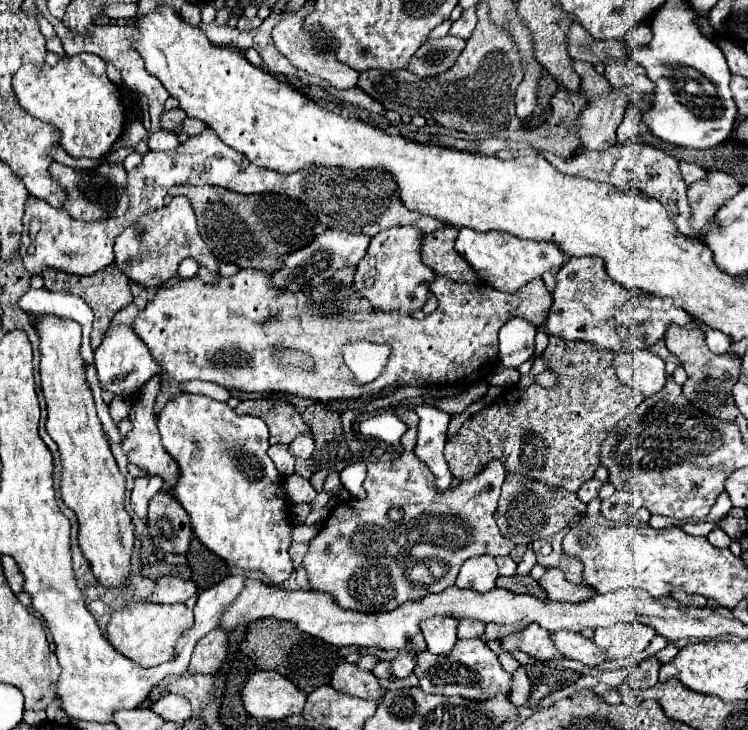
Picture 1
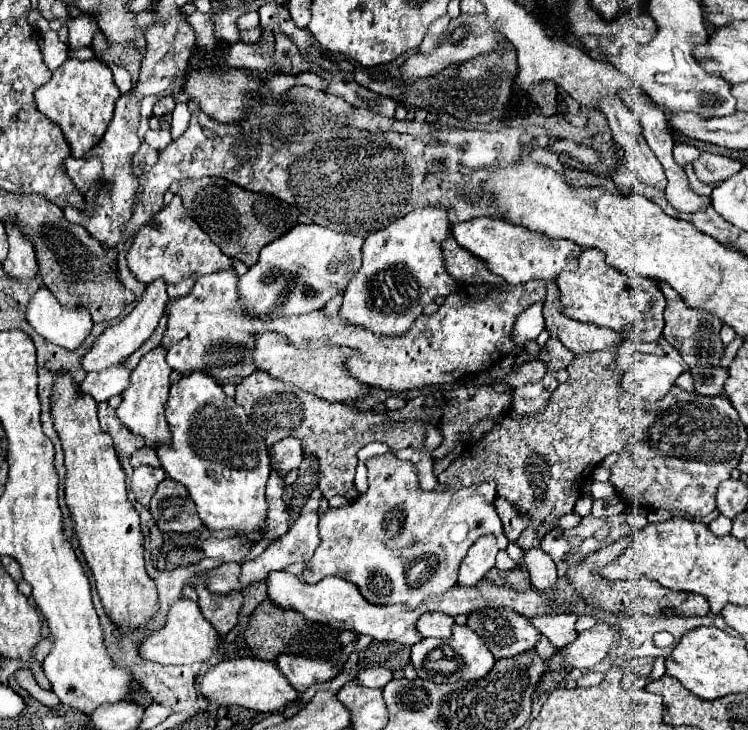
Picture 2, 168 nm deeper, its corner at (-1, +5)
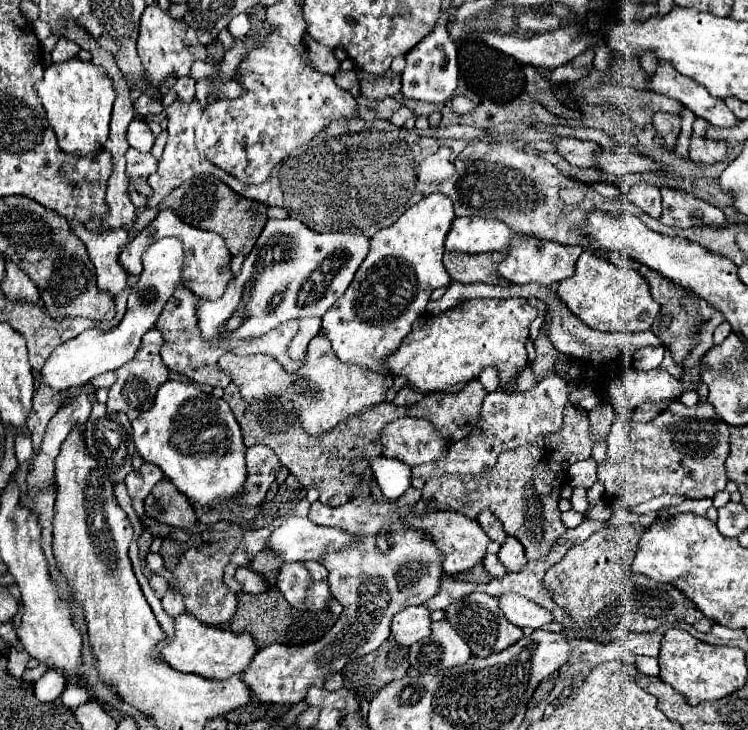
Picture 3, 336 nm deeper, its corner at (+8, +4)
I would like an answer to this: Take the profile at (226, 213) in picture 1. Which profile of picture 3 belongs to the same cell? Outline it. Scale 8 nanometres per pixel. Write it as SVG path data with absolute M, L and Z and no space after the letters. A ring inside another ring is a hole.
M199 175L199 177L189 179L187 183L173 189L159 203L159 207L173 209L175 215L179 215L179 219L189 223L191 227L219 233L225 239L231 255L247 255L253 249L255 241L259 239L259 235L267 223L267 209L269 209L267 205L263 205L259 201L251 201L247 197L237 195L235 191L231 191L223 181L219 181L213 175Z

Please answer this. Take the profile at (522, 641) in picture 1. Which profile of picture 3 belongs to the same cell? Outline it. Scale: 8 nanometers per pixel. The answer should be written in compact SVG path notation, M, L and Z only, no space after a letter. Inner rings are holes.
M485 593L469 595L467 599L453 603L445 613L447 613L447 621L469 643L471 653L475 657L489 657L491 653L505 651L507 647L511 647L511 643L517 643L523 637L523 631L505 619L503 611L499 609L499 601L491 595L485 595Z

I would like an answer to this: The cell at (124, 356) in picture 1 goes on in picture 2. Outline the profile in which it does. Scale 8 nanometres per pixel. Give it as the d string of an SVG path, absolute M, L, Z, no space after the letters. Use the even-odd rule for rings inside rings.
M124 364L112 366L100 374L86 376L86 380L80 384L82 394L90 394L96 402L110 400L116 394L122 394L128 388L128 378L130 378L130 368Z

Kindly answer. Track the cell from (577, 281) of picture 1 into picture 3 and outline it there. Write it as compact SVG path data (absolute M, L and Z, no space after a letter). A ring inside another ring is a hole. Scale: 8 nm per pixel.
M591 251L581 253L575 275L557 285L557 295L573 315L597 331L647 331L659 311L647 281L633 267L617 267Z

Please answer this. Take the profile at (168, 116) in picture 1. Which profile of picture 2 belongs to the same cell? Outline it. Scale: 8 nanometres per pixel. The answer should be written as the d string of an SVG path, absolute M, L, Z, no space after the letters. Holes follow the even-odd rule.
M162 96L156 104L154 104L154 116L164 116L164 114L170 114L172 110L174 110L174 106L176 106L176 102L174 102L174 98L172 96Z

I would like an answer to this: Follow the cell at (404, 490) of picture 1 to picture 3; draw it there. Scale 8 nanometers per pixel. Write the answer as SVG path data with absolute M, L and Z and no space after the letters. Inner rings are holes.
M373 495L355 497L339 507L315 501L309 519L317 525L339 527L359 539L357 545L341 549L327 549L321 565L329 571L329 585L333 597L343 605L343 613L333 629L319 641L307 645L269 645L261 649L253 663L243 673L245 683L265 703L299 703L311 685L323 687L325 679L341 671L351 659L375 651L391 633L391 619L409 605L427 603L437 591L443 577L443 555L429 535L411 527L403 519L407 515L429 515L445 511L431 507L423 499L411 505L397 505L397 501L375 499Z

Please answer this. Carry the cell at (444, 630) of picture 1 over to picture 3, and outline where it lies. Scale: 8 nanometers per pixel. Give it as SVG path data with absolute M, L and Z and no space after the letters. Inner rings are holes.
M405 607L393 619L391 637L401 645L413 645L431 635L431 623L431 611L427 607Z

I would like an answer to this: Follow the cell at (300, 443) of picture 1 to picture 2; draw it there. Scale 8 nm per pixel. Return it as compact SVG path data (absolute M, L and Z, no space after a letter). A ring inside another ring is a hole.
M284 438L280 442L276 442L270 448L270 456L272 456L272 470L280 476L288 474L290 470L296 470L302 462L302 446L300 440L296 438Z

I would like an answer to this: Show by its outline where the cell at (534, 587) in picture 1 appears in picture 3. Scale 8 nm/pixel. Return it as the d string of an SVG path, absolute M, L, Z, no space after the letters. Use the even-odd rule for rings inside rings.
M479 563L479 565L475 565L469 573L465 573L467 575L467 579L469 581L473 581L473 583L487 583L487 581L491 581L493 577L485 571L485 567Z

